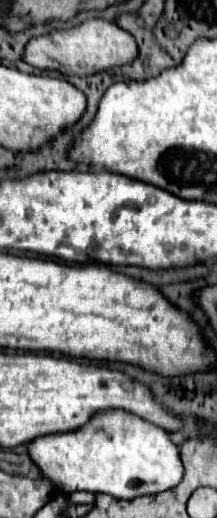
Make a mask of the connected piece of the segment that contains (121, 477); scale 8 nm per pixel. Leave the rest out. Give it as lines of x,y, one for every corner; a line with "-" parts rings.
103,409
91,415
85,427
67,433
43,435
39,439
33,439
27,445
27,449
31,461
39,467
39,471
63,493
91,491
91,493
107,493
117,499
133,499
141,495
167,491
183,479
183,463
179,459
179,447
171,443
167,431
125,409

